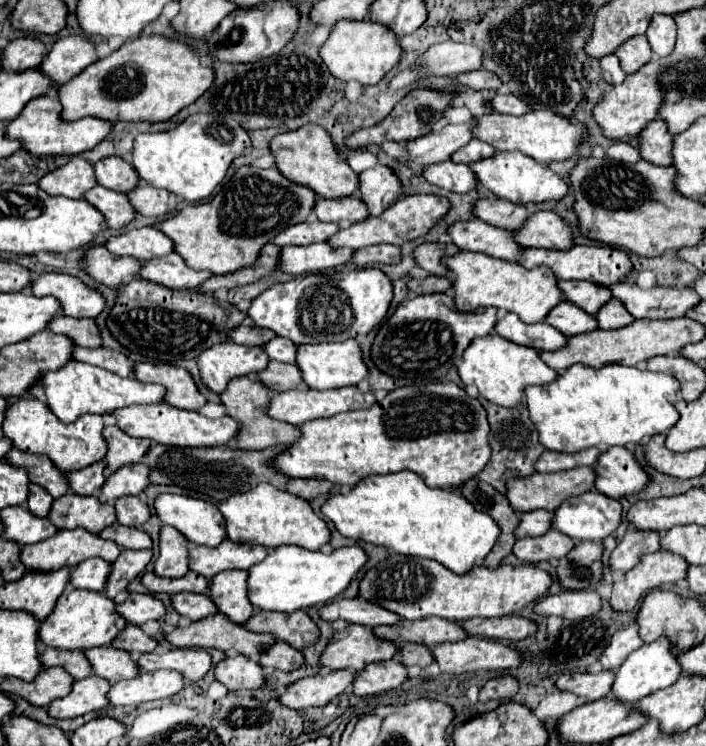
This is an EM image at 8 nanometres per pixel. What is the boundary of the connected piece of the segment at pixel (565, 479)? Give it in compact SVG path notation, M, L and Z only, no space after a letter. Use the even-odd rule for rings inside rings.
M580 466L580 468L570 468L570 470L562 470L562 472L554 472L554 474L530 474L526 478L512 478L506 484L506 498L510 502L512 508L516 508L516 512L530 512L530 510L556 510L560 506L562 500L566 500L568 496L578 496L584 494L588 490L592 490L594 486L594 468L590 466Z

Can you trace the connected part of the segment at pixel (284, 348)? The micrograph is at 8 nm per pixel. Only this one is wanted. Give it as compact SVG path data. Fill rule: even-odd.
M278 336L266 342L262 350L268 354L270 360L278 360L278 362L294 362L296 358L296 344L292 344L290 340L278 338Z

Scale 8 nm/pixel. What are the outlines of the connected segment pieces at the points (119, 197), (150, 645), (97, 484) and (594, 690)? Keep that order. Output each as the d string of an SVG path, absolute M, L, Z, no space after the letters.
M94 186L84 194L84 200L92 204L108 222L110 228L120 230L124 228L132 218L134 210L128 202L126 194L118 194L112 190L106 190L104 186Z
M128 624L114 640L112 640L112 646L114 648L122 648L126 650L128 654L136 656L136 654L144 654L144 652L154 652L158 642L152 640L150 636L146 636L138 626L132 626Z
M96 462L88 468L82 468L80 472L70 472L66 474L68 486L74 494L78 496L92 496L94 492L98 492L106 480L106 472L104 472L104 462Z
M602 670L598 674L588 674L588 672L564 674L558 678L556 686L576 696L586 696L588 702L592 702L592 700L606 698L610 694L614 678L616 678L614 670Z

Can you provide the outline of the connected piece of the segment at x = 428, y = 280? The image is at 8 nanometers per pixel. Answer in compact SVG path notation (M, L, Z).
M426 276L422 280L408 280L410 294L434 294L434 292L448 292L450 280L444 276Z

